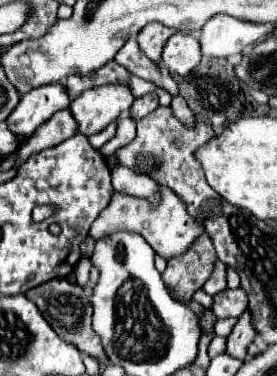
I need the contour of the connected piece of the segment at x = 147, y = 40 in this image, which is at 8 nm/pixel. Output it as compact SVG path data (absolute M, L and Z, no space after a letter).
M160 23L146 25L146 27L138 33L140 49L144 51L144 55L146 55L150 61L160 63L162 47L164 47L164 43L168 41L168 37L172 37L174 33L176 33L174 29L168 29L166 25L160 25Z

